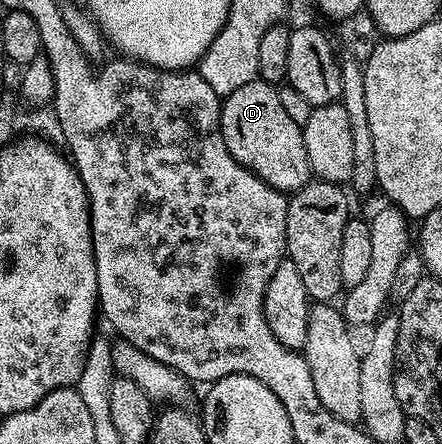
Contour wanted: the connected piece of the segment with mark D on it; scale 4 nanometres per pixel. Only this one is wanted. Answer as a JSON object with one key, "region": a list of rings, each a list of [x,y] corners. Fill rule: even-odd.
{"region":[[[256,79],[238,87],[222,101],[219,125],[229,154],[279,192],[294,194],[312,179],[302,127],[281,107],[276,85]]]}

